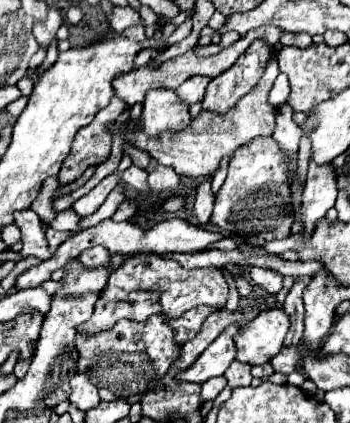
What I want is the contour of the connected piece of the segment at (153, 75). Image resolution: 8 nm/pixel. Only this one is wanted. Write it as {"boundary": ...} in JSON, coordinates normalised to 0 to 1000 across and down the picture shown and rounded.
{"boundary":[[[769,59],[734,64],[734,69],[711,73],[700,87],[689,87],[677,102],[666,102],[660,111],[637,116],[626,130],[609,130],[609,135],[569,135],[569,130],[557,130],[551,121],[534,121],[529,130],[511,130],[511,135],[500,135],[500,139],[483,139],[483,144],[466,144],[460,154],[443,154],[443,158],[414,154],[414,158],[380,163],[380,168],[369,168],[369,173],[346,173],[346,177],[334,177],[334,187],[323,187],[323,210],[329,210],[334,229],[340,229],[346,239],[357,239],[363,253],[380,253],[386,243],[409,243],[414,220],[420,220],[426,210],[454,210],[454,206],[466,206],[466,210],[506,210],[523,191],[534,191],[540,182],[557,182],[557,177],[586,177],[586,182],[603,182],[603,187],[609,187],[609,182],[631,177],[637,168],[649,168],[649,163],[677,144],[677,135],[723,102],[723,92],[757,92],[763,102],[791,106],[797,92],[803,92],[803,83],[809,83],[809,73],[791,69],[791,64],[769,64]]]}

